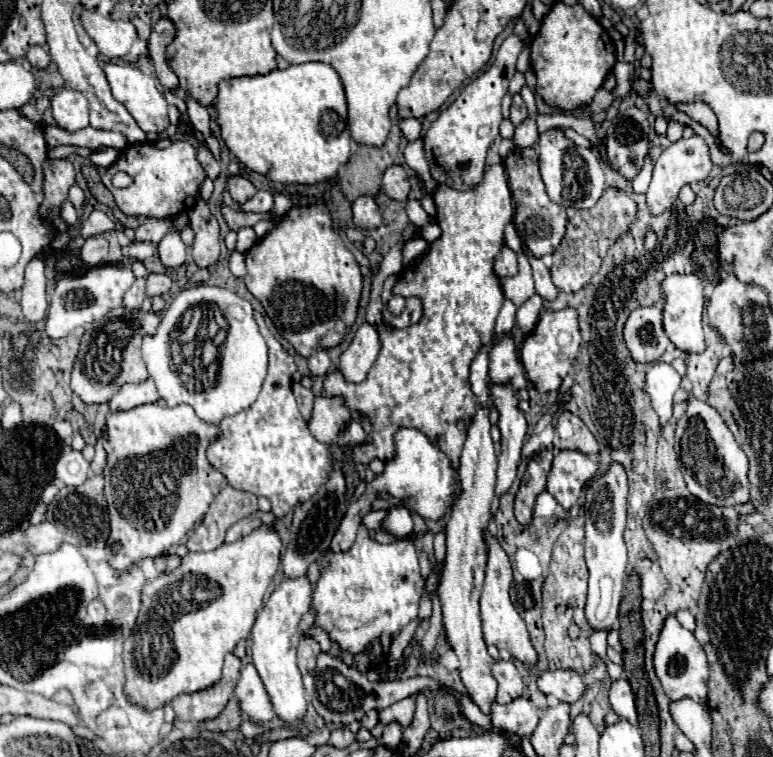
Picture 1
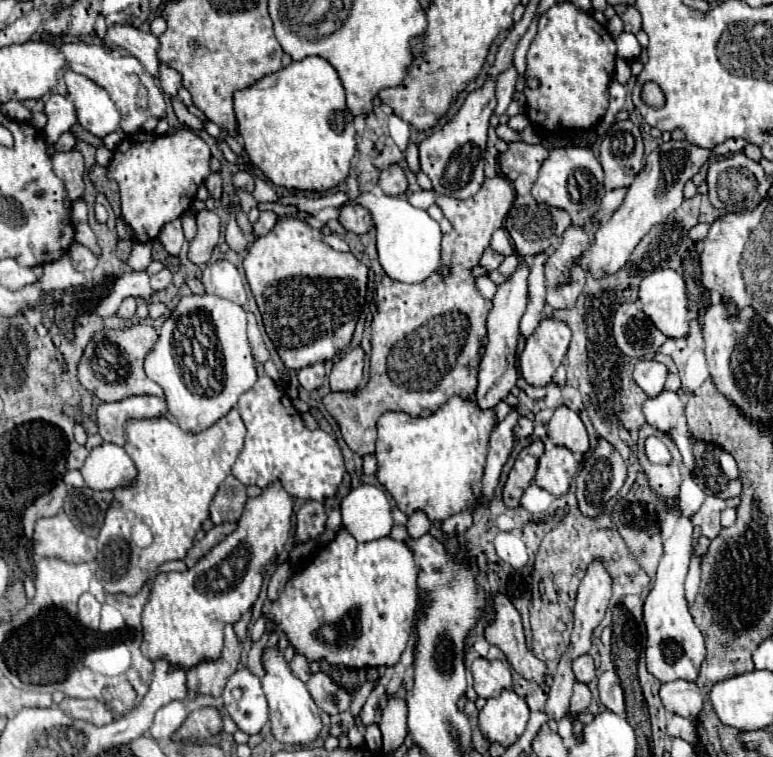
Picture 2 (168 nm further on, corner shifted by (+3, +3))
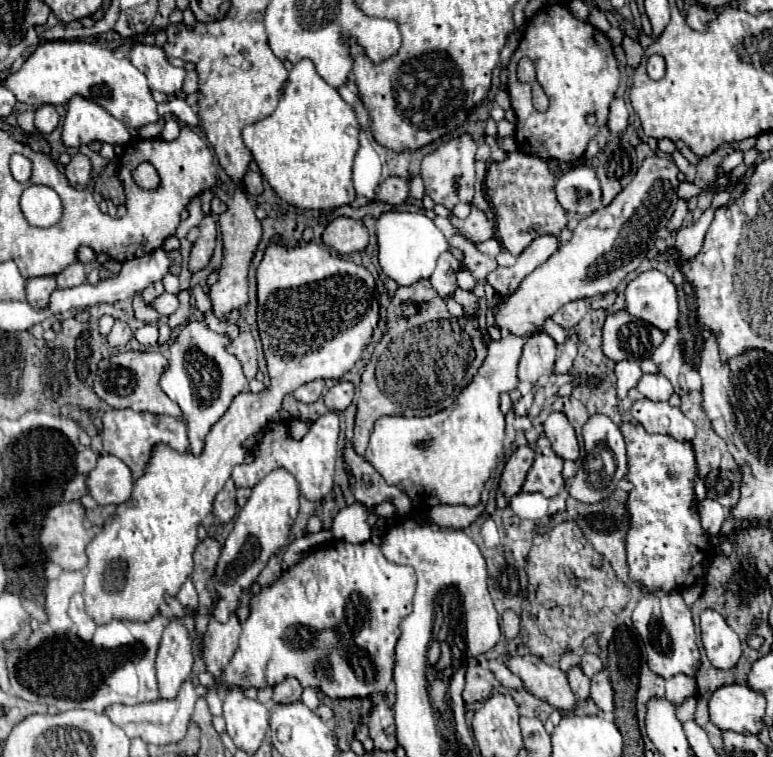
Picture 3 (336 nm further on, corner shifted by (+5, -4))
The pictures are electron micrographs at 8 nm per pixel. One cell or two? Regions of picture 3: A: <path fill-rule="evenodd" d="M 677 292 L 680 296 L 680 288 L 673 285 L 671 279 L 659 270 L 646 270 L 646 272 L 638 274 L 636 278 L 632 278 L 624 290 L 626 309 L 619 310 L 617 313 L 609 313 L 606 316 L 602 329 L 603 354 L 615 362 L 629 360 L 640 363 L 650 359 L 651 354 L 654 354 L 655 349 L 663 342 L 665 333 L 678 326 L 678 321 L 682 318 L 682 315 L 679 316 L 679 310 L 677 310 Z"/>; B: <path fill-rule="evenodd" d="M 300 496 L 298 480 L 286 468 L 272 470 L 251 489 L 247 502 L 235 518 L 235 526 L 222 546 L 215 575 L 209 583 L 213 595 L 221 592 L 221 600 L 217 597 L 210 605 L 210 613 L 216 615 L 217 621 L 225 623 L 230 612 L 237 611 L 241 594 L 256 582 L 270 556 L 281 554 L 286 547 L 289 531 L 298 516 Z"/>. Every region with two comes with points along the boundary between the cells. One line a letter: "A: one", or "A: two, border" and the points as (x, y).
A: two, border (626, 308), (636, 317), (652, 323), (664, 333)
B: one

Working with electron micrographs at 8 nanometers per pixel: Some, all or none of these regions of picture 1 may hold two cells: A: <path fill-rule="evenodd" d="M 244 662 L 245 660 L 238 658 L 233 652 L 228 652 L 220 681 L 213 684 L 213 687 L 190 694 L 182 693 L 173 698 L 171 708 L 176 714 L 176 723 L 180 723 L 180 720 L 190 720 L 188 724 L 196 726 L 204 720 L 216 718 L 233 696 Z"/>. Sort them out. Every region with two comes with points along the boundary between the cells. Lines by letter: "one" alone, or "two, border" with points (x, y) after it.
A: one

